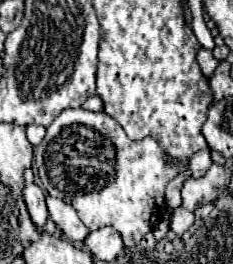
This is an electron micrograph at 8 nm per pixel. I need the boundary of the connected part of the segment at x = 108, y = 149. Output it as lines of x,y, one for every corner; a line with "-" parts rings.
79,107
61,111
61,115
57,115
57,119
47,127
45,139
35,147
35,165
45,191
73,205
89,231
109,225
121,235
127,247
133,247
139,245
143,235
159,223
165,211
165,187
187,165
187,161
167,165
163,159
163,149
153,137
131,141
123,127
109,115
85,111

